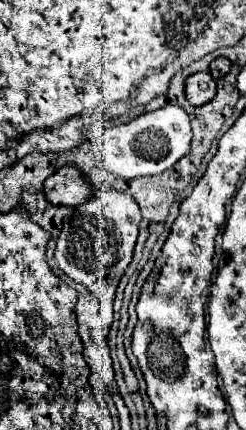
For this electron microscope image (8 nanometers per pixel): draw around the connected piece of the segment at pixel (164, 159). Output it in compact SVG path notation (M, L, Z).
M165 106L155 112L141 114L129 124L105 130L105 134L91 144L91 154L95 154L105 170L129 180L135 176L153 176L169 170L175 162L189 154L191 138L193 132L189 114L181 106Z

